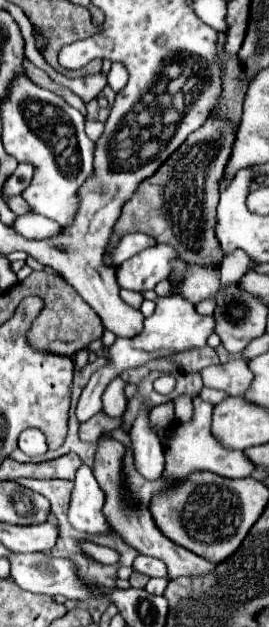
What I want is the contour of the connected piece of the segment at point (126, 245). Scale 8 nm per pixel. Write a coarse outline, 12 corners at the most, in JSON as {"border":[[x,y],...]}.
{"border":[[130,233],[120,239],[112,255],[114,267],[132,255],[154,247],[146,233]]}

